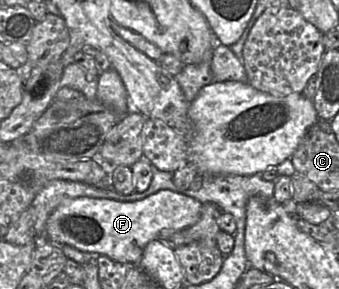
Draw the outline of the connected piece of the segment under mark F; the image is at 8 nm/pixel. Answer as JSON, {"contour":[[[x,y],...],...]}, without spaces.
{"contour":[[[159,190],[138,201],[78,197],[64,200],[49,216],[45,238],[57,245],[105,255],[112,260],[139,265],[145,246],[152,240],[165,240],[200,218],[202,203],[181,192]]]}

